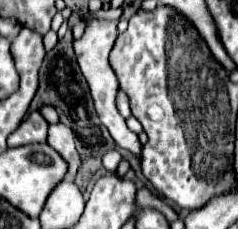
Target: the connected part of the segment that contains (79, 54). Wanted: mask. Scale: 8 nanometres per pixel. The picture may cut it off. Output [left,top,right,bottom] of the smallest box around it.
[74,20,142,156]

